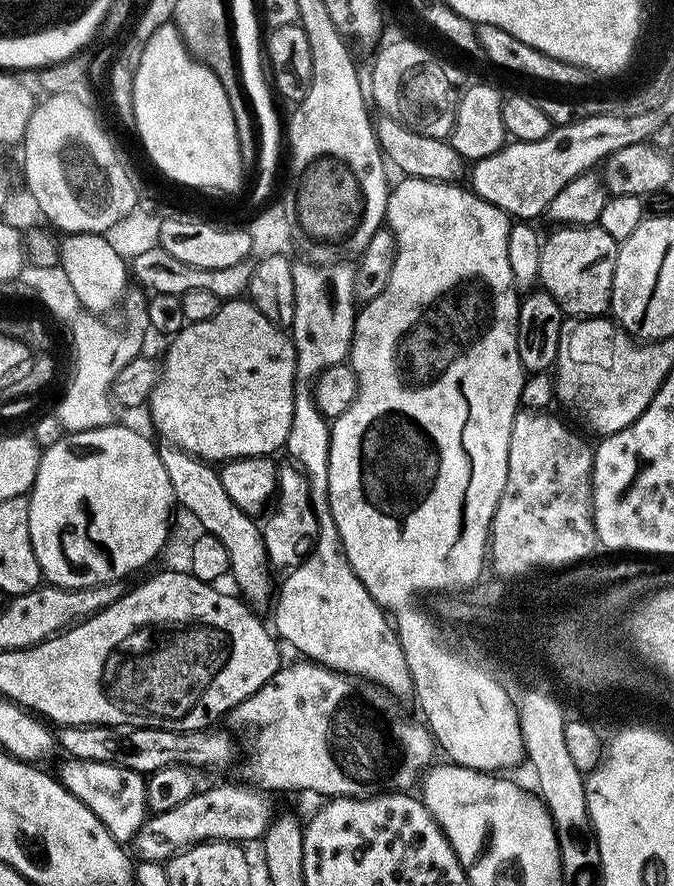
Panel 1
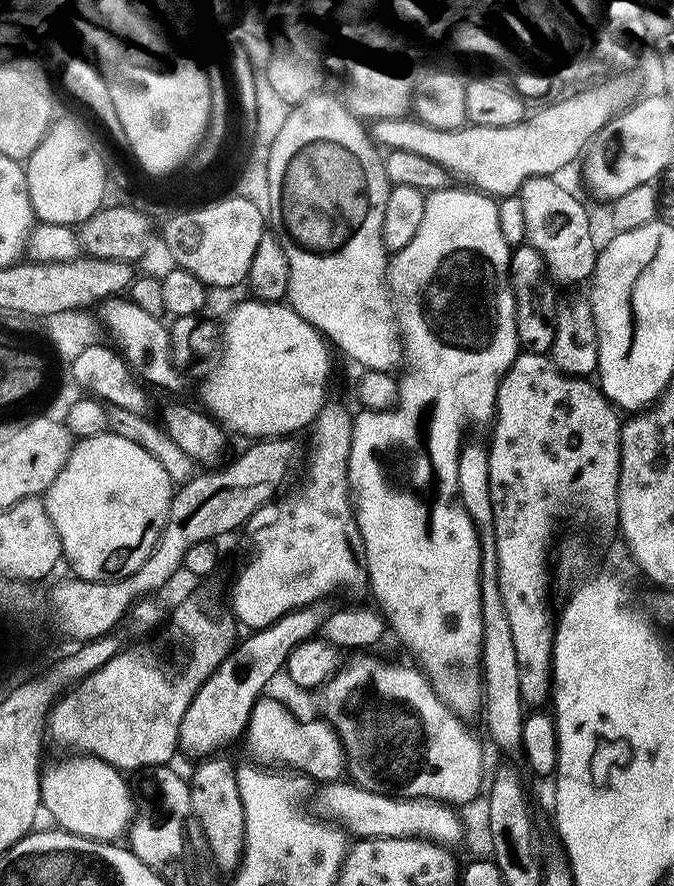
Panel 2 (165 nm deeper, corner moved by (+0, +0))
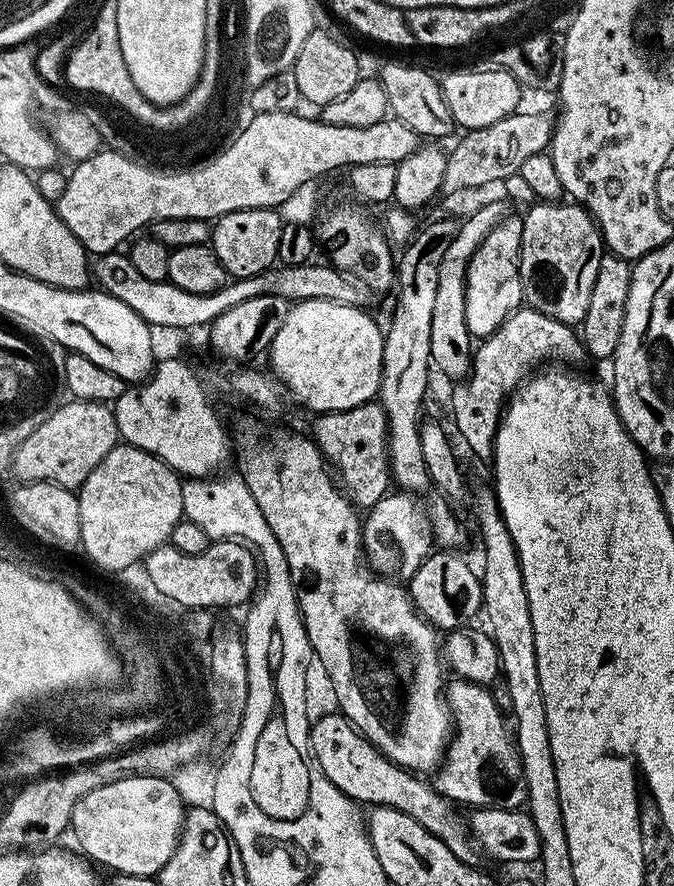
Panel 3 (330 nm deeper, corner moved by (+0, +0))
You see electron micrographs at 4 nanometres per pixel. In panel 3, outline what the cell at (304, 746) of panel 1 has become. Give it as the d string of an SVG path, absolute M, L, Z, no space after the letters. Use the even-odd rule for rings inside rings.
M459 678L453 681L447 687L446 699L454 721L454 735L434 776L436 791L460 806L492 806L503 801L500 800L503 796L523 797L520 753L516 751L509 725L508 728L504 725L505 713L495 704L485 685Z

